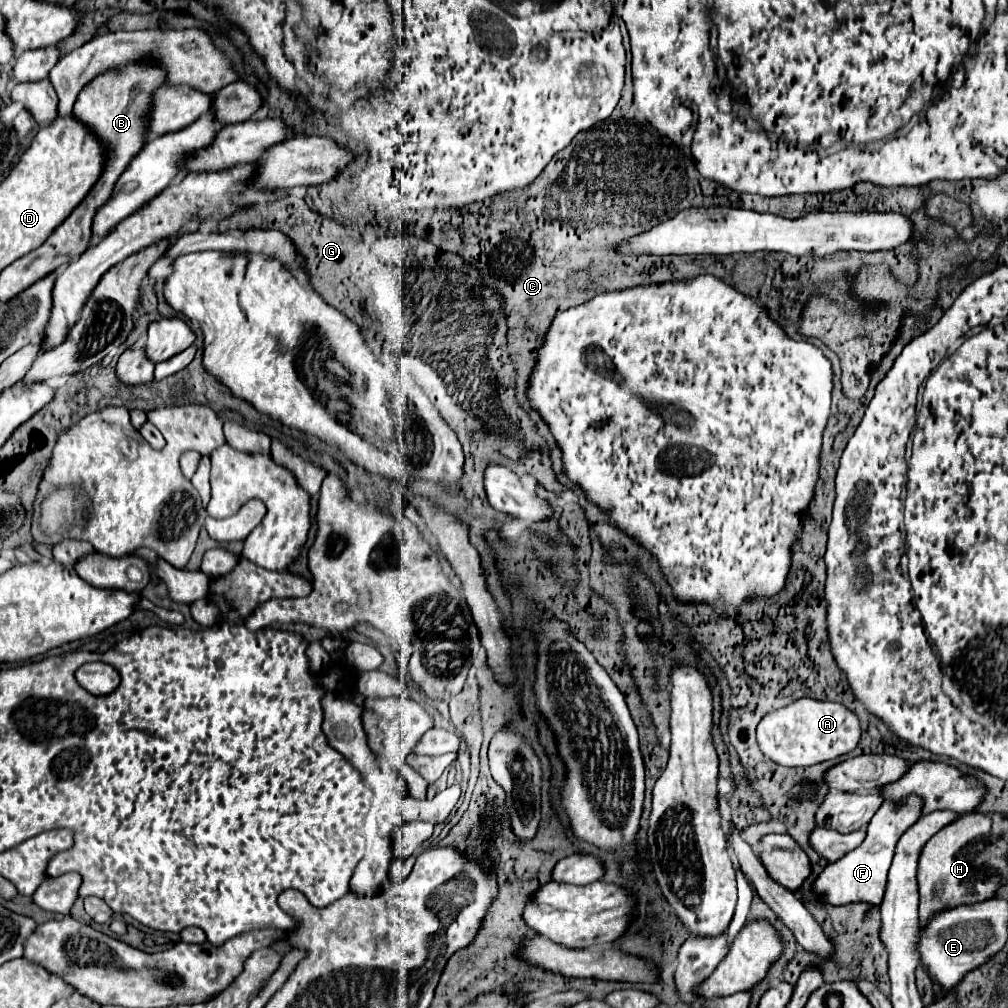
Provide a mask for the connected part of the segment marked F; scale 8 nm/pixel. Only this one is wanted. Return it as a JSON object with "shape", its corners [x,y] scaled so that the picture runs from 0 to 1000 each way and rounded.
{"shape":[[[904,795],[904,799],[896,799],[896,803],[884,803],[884,799],[874,799],[860,820],[858,834],[840,848],[836,848],[832,854],[822,856],[807,874],[807,886],[818,890],[818,896],[822,898],[838,898],[846,894],[860,894],[872,898],[878,886],[880,864],[886,852],[888,838],[892,830],[898,826],[898,822],[904,820],[912,811],[914,809],[912,803],[908,803],[908,795]]]}

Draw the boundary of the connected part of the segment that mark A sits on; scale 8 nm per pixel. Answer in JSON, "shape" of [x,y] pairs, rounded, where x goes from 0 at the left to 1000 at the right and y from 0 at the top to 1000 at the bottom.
{"shape":[[[795,691],[781,701],[761,707],[751,719],[751,737],[759,751],[771,759],[801,761],[820,753],[828,753],[846,745],[852,737],[854,719],[846,705],[828,695],[813,695],[807,691]]]}

